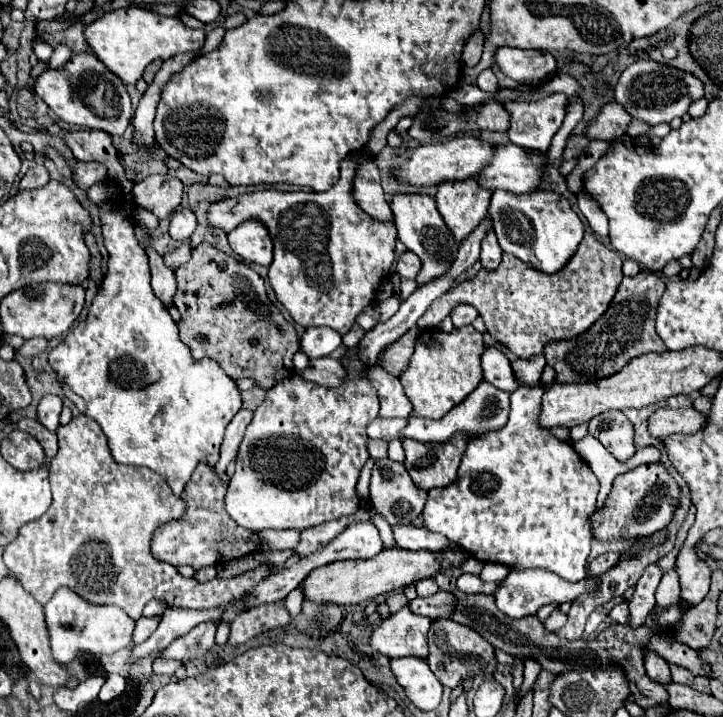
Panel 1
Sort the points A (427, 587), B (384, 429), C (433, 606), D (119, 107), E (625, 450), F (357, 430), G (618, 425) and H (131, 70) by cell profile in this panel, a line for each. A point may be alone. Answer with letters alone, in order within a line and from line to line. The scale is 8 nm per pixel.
A
B
C
D
E G
F
H

